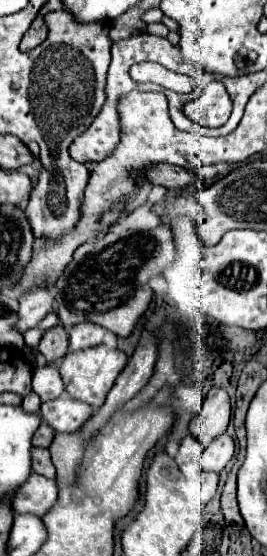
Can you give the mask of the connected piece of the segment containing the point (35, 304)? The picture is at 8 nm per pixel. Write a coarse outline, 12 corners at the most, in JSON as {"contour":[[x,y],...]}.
{"contour":[[32,288],[18,296],[20,320],[26,332],[52,310],[54,294]]}

